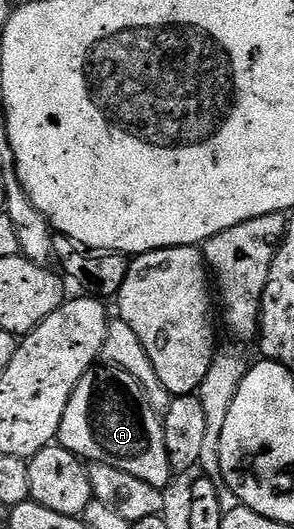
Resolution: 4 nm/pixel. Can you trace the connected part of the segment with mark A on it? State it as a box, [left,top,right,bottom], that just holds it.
[57,366,173,489]

